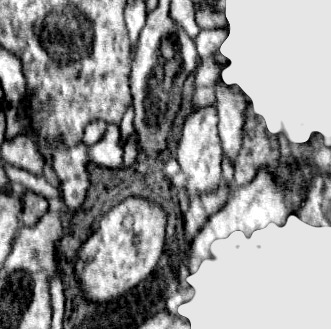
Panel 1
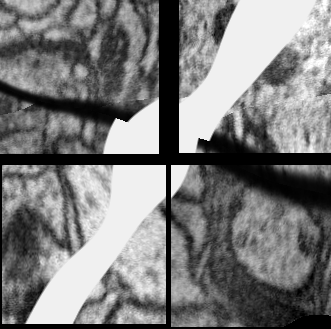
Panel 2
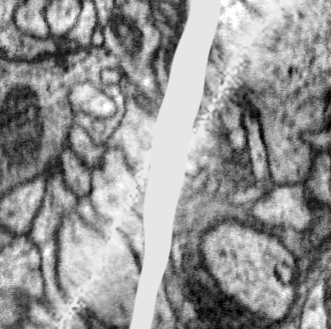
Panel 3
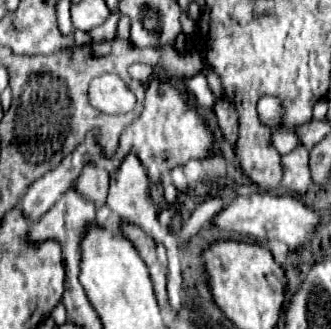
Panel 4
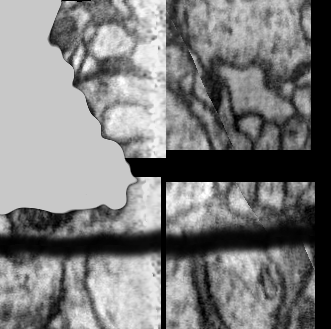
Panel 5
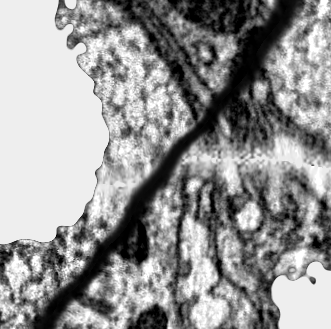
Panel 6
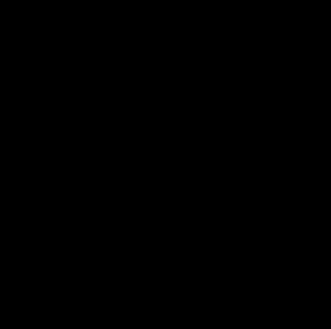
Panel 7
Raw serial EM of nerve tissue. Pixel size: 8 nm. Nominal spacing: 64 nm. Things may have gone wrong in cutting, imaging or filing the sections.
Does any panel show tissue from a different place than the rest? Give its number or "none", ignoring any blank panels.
6

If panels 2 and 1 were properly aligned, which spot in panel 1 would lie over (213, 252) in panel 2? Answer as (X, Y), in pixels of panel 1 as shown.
(168, 264)

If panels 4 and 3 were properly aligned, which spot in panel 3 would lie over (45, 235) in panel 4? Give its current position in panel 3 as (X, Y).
(29, 242)

